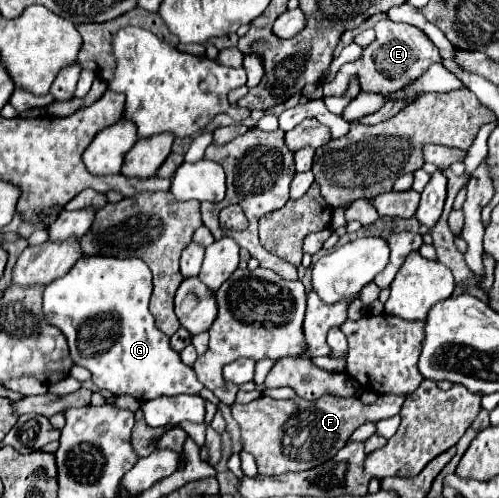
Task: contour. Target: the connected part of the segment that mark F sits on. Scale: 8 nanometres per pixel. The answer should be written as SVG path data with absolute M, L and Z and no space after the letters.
M260 395L252 403L246 405L232 405L232 417L238 421L240 431L242 431L242 447L246 453L254 455L258 473L260 475L282 475L288 471L308 471L314 469L328 459L332 459L350 439L350 435L356 431L356 427L368 423L368 421L380 421L388 419L400 413L400 407L404 403L404 395L378 395L378 401L372 405L362 403L358 397L334 397L334 395L324 395L316 401L306 401L300 397L294 399L272 399L266 395Z

